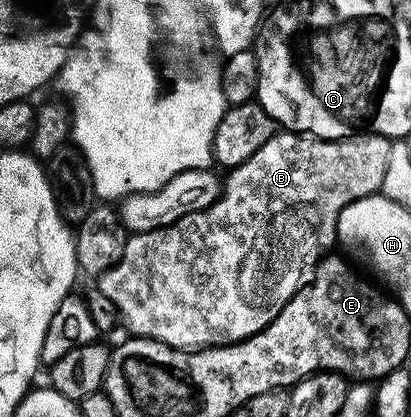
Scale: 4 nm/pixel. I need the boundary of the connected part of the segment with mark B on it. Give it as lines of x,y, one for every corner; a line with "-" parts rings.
278,131
247,162
238,164
236,168
228,169
224,177
220,196
204,212
191,213
175,224
166,228
152,229
150,232
139,232
130,235
125,242
123,258
116,267
100,277
99,289
118,308
123,324
130,328
132,335
146,340
158,340
171,348
182,350
208,350
223,344
239,344
249,340
269,327
277,316
291,302
291,298
300,288
305,287
313,279
317,265
325,259
334,247
337,239
337,215
351,202
364,196
371,196
381,192
383,174
387,174
387,162
391,144
384,136
371,135
369,138
351,138
350,140
319,140
312,136
302,136
297,132

